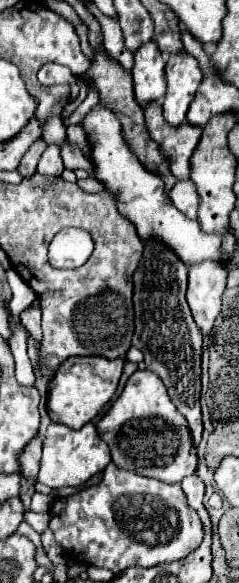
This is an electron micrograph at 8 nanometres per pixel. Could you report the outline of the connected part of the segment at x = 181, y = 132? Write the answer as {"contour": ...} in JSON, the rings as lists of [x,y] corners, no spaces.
{"contour":[[[148,104],[144,108],[146,114],[146,126],[150,136],[162,146],[164,154],[170,160],[170,170],[178,180],[188,180],[190,178],[190,156],[198,146],[198,140],[202,136],[202,128],[196,128],[194,124],[184,122],[182,126],[172,128],[164,120],[164,114],[160,112],[160,104]]]}

